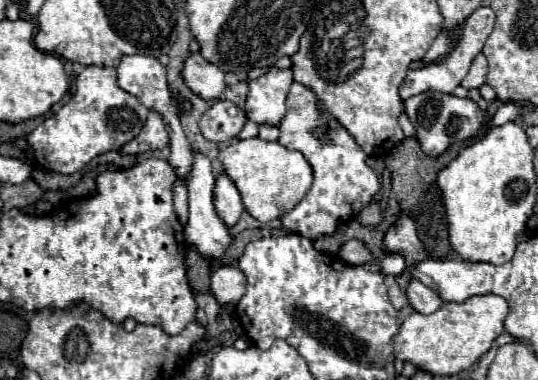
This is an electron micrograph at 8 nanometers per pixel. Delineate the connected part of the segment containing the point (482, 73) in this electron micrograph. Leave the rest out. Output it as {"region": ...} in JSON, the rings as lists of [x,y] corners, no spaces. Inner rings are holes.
{"region":[[[478,54],[470,66],[470,72],[466,74],[466,78],[462,80],[462,86],[466,90],[472,90],[472,88],[480,88],[484,82],[486,82],[486,74],[488,74],[488,62],[486,62],[486,56],[484,54]]]}

